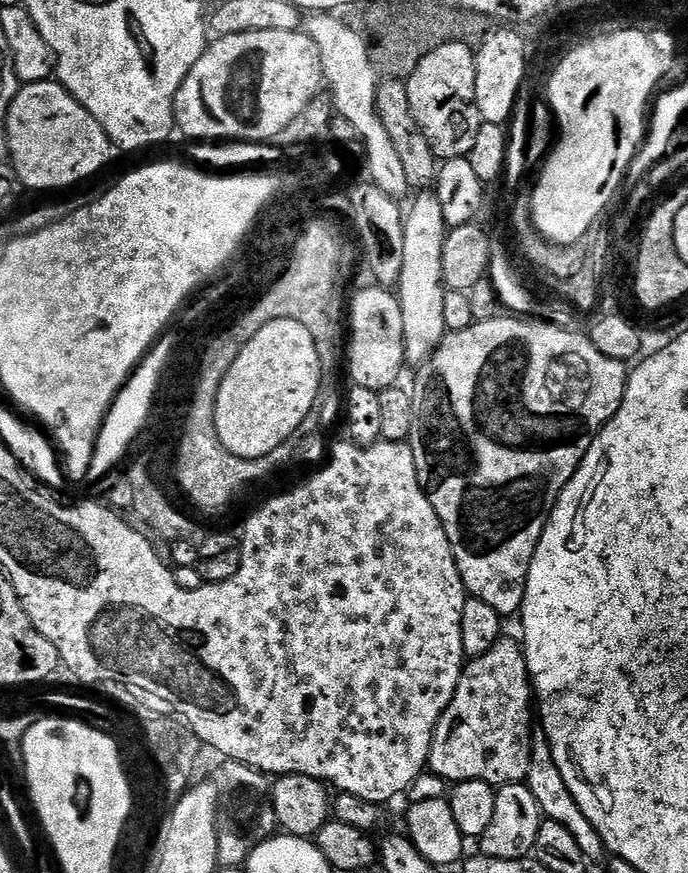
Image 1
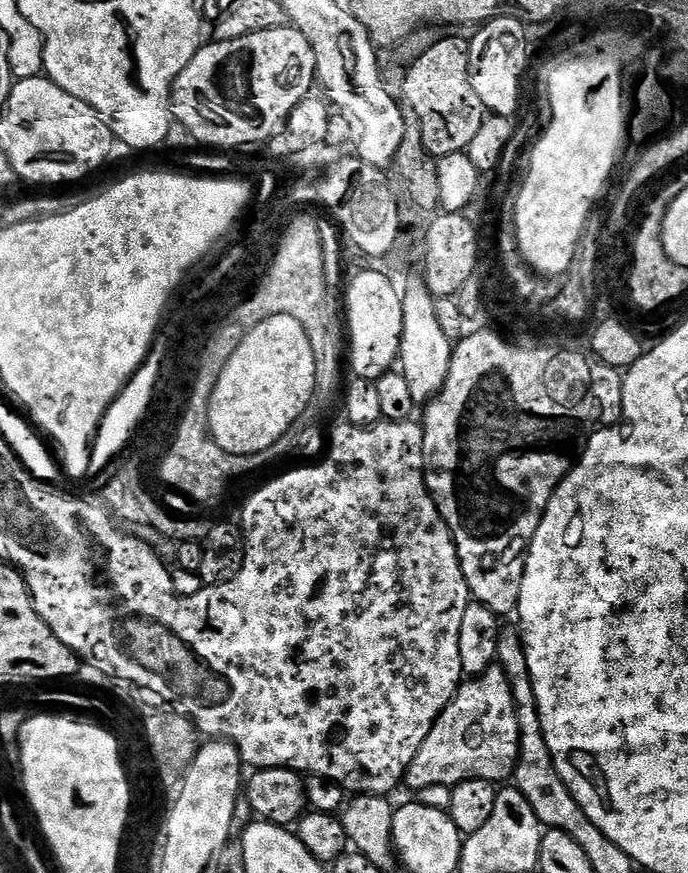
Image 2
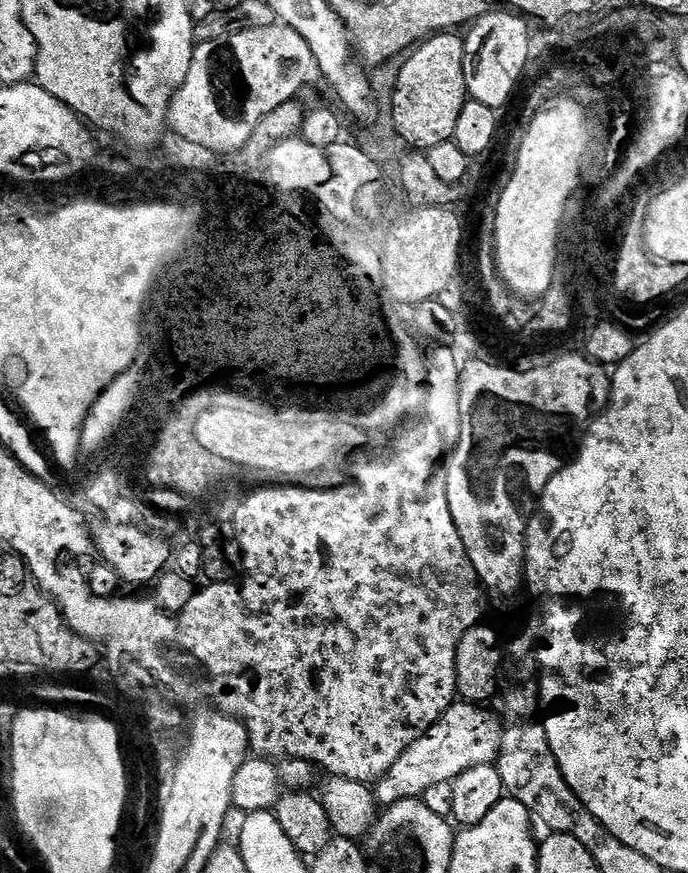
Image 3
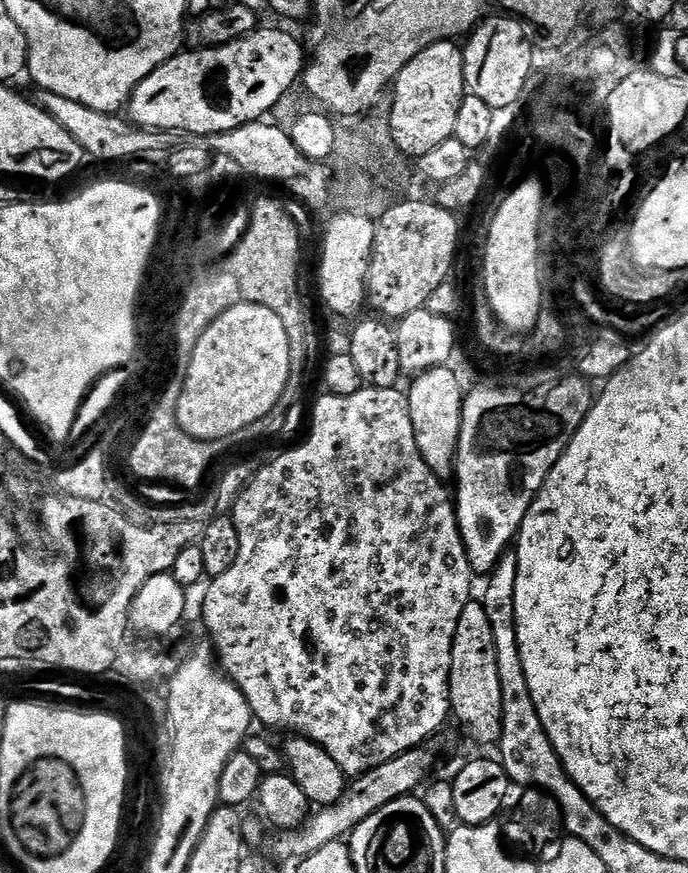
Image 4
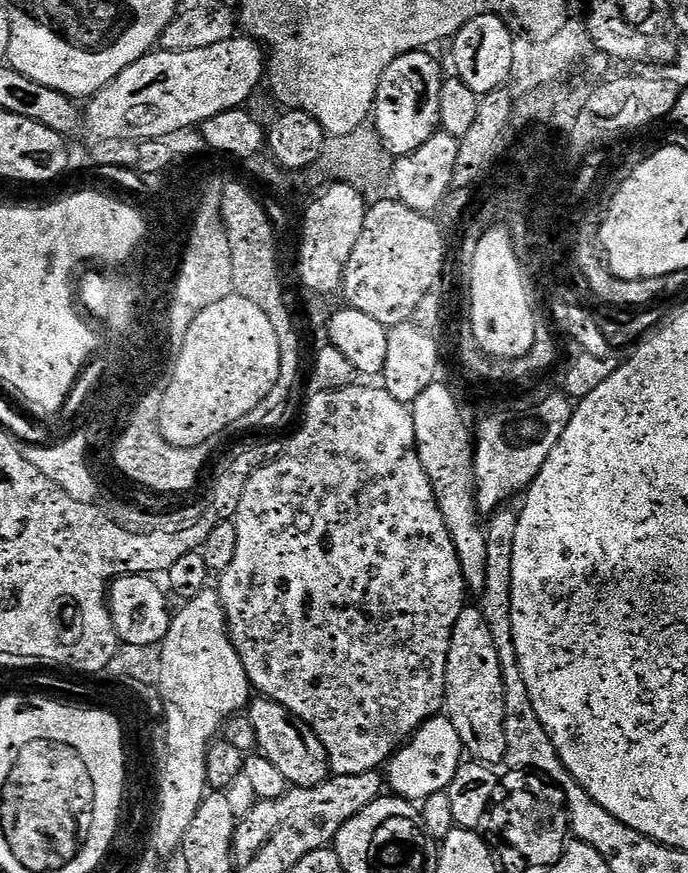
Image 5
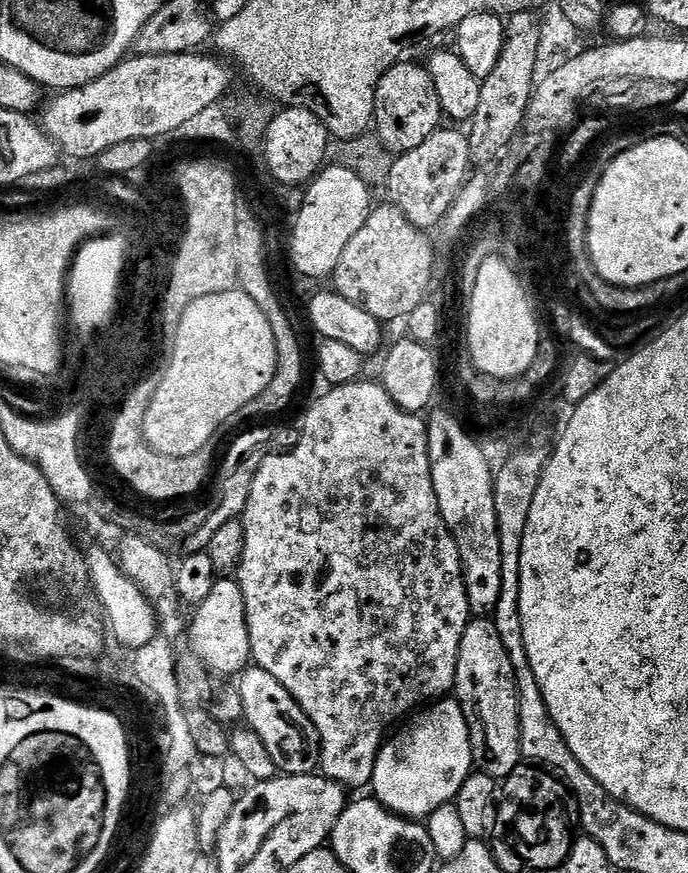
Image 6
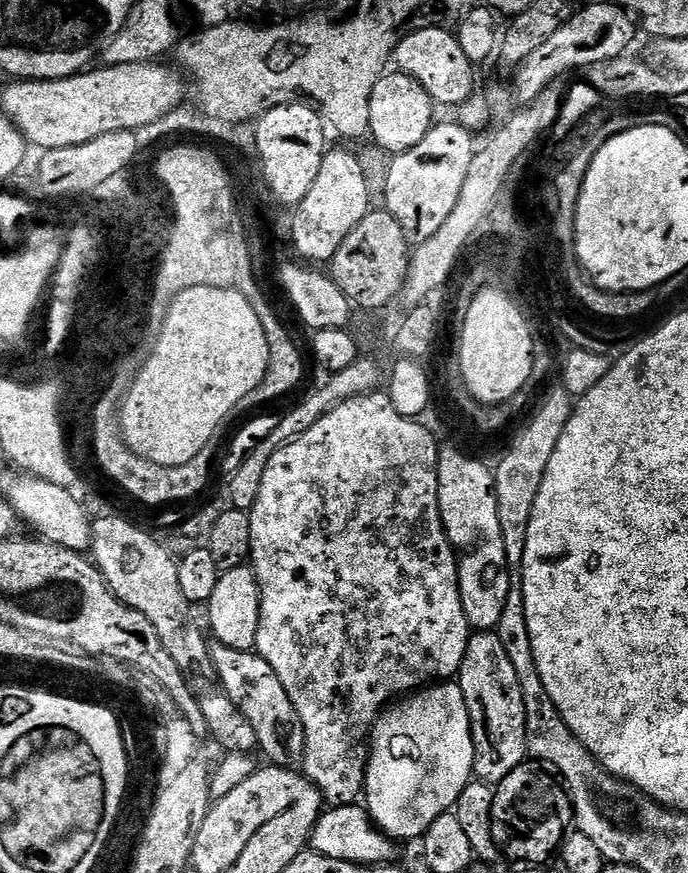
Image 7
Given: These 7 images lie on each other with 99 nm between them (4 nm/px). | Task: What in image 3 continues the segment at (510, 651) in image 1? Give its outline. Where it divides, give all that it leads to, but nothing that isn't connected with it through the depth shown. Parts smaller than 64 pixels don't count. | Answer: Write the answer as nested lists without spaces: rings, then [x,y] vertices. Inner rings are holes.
[[[453,702],[441,714],[439,722],[426,735],[415,740],[385,776],[375,781],[377,805],[387,806],[403,800],[421,799],[426,790],[430,790],[430,786],[452,782],[458,778],[458,774],[474,766],[495,764],[505,730],[501,717],[497,713],[496,716],[488,706],[471,702]]]

